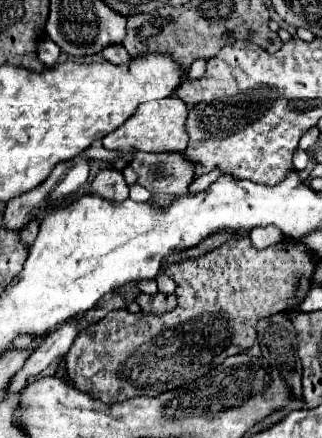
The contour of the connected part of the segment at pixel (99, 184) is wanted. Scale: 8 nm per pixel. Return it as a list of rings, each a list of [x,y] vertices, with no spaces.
[[[102,169],[92,179],[88,193],[100,195],[102,199],[108,199],[108,201],[120,203],[120,201],[128,199],[128,185],[126,185],[126,181],[124,181],[120,171],[116,171],[116,169]]]

